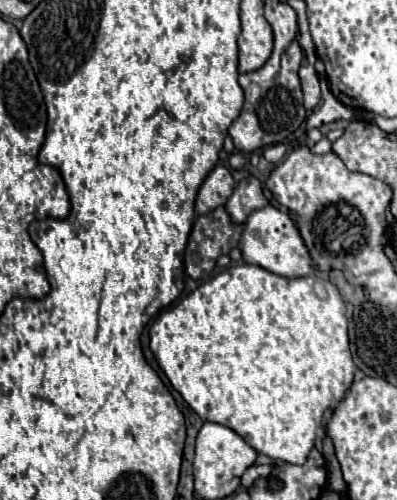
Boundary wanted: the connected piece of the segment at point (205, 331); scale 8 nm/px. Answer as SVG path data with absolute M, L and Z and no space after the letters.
M236 264L236 266L226 268L222 274L214 276L212 280L204 282L202 286L198 286L190 296L186 296L174 308L160 314L156 318L156 322L152 324L152 328L150 328L150 348L156 356L162 372L168 376L170 384L182 394L182 398L188 402L188 406L202 420L218 422L218 424L224 424L224 426L232 428L256 452L266 454L272 460L284 460L284 462L290 462L290 464L304 464L306 458L308 458L308 452L314 448L316 432L322 424L324 410L338 404L344 398L344 394L350 388L352 378L354 378L357 370L354 362L352 362L352 354L350 354L350 346L348 346L348 326L346 326L344 310L346 310L346 306L344 306L344 300L338 294L338 288L332 282L316 276L314 272L310 272L308 276L302 276L302 278L284 278L284 276L268 272L260 266Z

